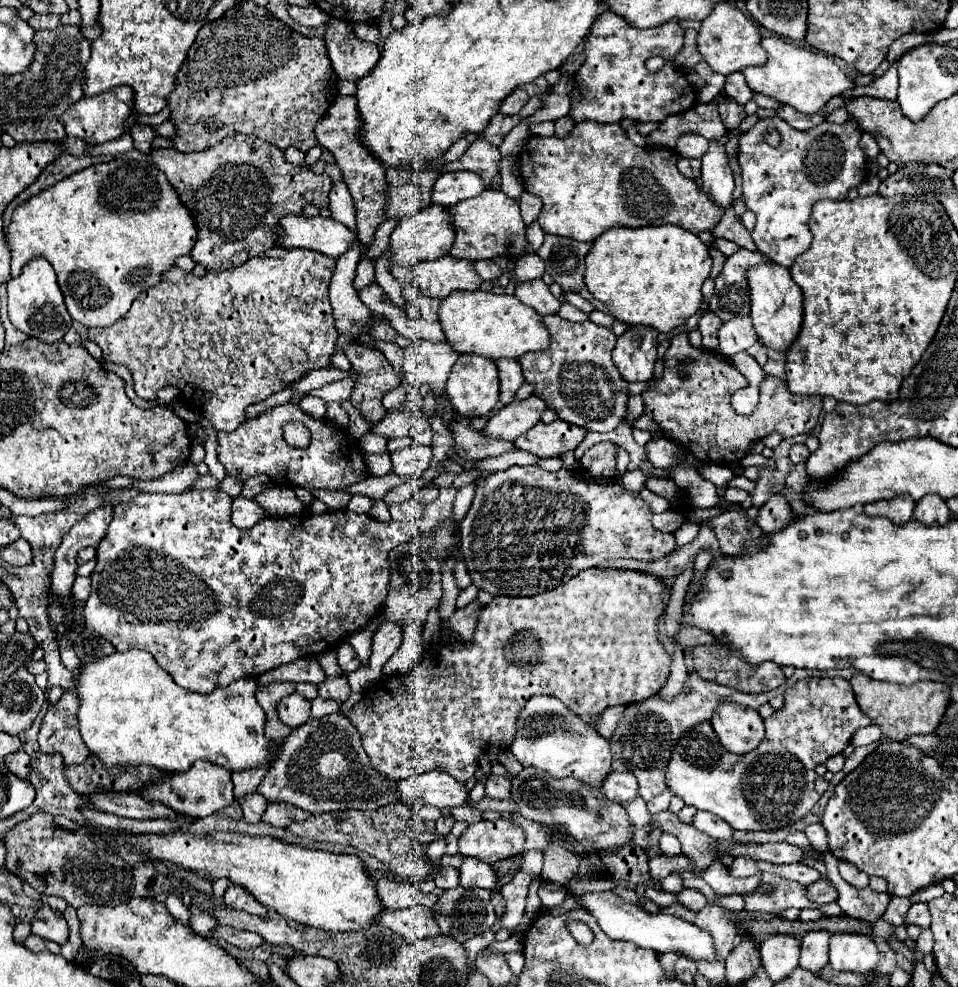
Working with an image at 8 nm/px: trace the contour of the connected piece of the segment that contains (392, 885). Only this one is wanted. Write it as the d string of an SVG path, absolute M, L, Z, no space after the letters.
M379 878L375 882L375 888L377 888L377 898L385 908L409 908L417 904L433 908L437 902L435 894L423 894L419 888L415 888L407 880Z

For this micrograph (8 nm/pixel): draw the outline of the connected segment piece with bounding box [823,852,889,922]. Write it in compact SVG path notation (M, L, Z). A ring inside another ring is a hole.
M827 852L827 856L823 856L825 864L827 864L827 878L835 884L837 892L839 892L839 900L837 904L841 906L843 914L851 916L851 918L859 918L859 920L867 920L867 922L875 922L881 918L881 914L885 912L887 904L889 904L889 894L885 892L875 892L871 888L855 888L851 884L847 884L837 870L837 858L831 856L831 852Z

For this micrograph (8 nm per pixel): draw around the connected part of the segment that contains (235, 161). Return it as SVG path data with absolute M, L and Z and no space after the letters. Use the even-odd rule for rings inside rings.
M235 134L223 138L217 146L201 150L201 152L175 152L173 148L151 150L153 164L165 172L167 180L179 194L181 204L191 212L191 218L197 226L197 240L191 250L191 256L197 264L203 264L207 270L225 270L227 266L239 266L247 262L247 258L259 256L271 248L271 224L279 220L279 216L287 216L291 212L303 212L305 204L315 204L319 208L329 206L329 190L331 178L327 174L313 174L305 166L293 166L285 162L283 152L255 136Z

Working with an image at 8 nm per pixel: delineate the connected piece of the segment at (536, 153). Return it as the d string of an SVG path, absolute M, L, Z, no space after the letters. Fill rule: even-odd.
M577 122L565 136L531 136L519 154L523 186L543 202L539 226L547 234L593 242L613 226L677 224L693 234L713 230L723 208L713 202L691 178L677 172L677 154L669 148L639 148L621 130L621 124Z

